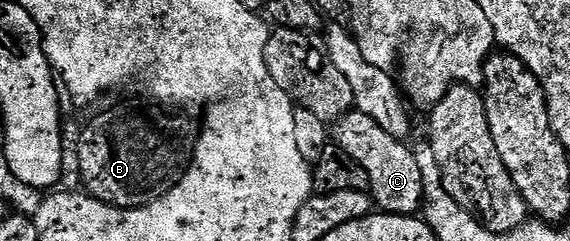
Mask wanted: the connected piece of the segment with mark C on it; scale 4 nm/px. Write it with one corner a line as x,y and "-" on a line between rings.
358,111
346,113
340,121
334,122
333,129
335,129
334,144
349,151
349,155
353,155
353,159
357,159
357,163
361,163
361,167
365,167
365,175
369,175
371,184
369,192
374,204
382,212
413,217
422,210
423,176
421,167
417,167
414,152
410,148
407,150
408,146
404,142
389,135
389,131
383,130
382,127
377,127
377,123
373,123
373,119
369,119
369,115

